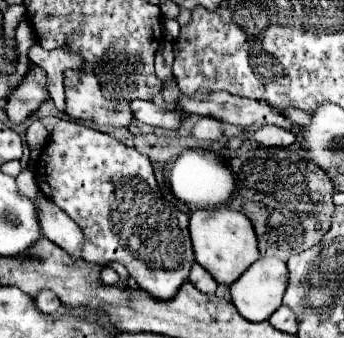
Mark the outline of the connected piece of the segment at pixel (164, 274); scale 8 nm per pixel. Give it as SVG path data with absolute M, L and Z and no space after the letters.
M59 120L37 160L35 176L39 190L81 226L85 234L83 258L87 262L99 266L111 262L123 264L139 290L145 290L155 300L171 300L189 280L189 270L195 264L195 252L189 238L189 216L163 198L153 176L151 160L145 154L99 130L71 120Z

